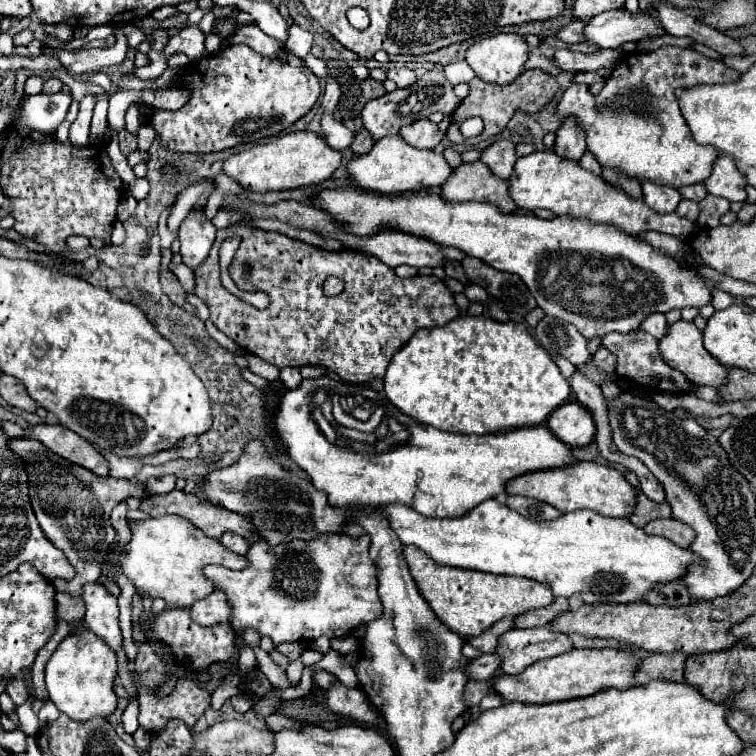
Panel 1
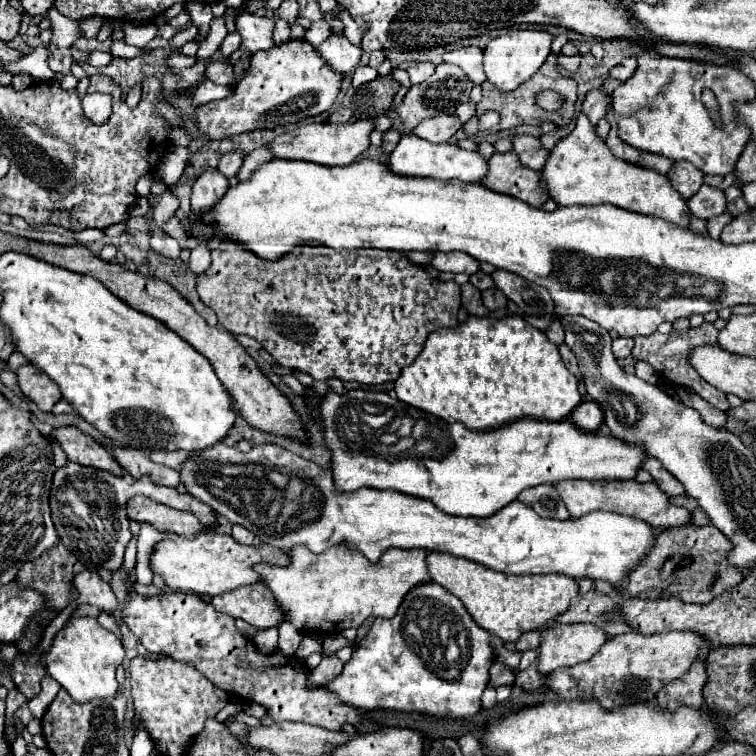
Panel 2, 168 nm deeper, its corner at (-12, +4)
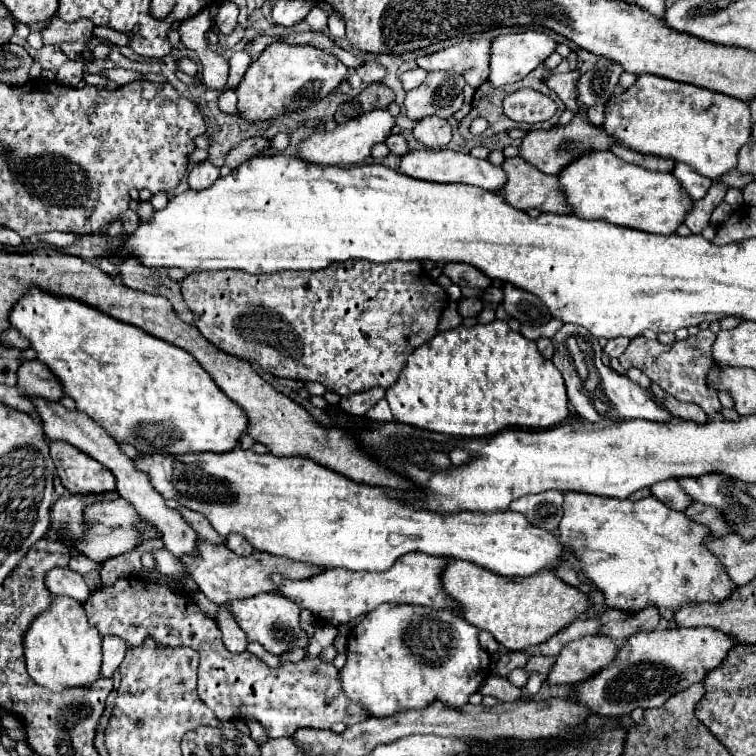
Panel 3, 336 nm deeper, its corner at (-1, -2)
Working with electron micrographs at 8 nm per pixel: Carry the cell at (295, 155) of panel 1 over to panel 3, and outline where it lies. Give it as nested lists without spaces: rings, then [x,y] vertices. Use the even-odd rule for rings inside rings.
[[[377,109],[369,111],[363,115],[363,119],[351,119],[347,123],[337,125],[333,131],[323,131],[323,133],[313,133],[307,139],[303,139],[297,145],[295,157],[317,167],[335,167],[335,165],[357,165],[363,163],[371,155],[371,147],[375,143],[381,143],[387,139],[391,127],[395,125],[393,115],[387,109]]]

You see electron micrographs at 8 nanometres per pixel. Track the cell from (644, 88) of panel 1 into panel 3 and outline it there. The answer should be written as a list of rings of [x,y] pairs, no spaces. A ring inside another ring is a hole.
[[[649,73],[639,75],[637,81],[627,91],[609,99],[609,103],[605,105],[605,123],[603,123],[603,129],[619,145],[643,155],[683,161],[707,179],[717,179],[737,165],[737,153],[749,141],[751,127],[753,121],[751,121],[749,105],[743,103],[741,99]]]

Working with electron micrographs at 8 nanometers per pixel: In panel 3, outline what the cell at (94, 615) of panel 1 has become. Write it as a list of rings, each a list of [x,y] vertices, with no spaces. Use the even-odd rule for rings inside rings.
[[[69,567],[51,569],[45,575],[45,585],[53,595],[65,595],[65,597],[71,597],[79,603],[85,603],[85,599],[91,595],[83,577],[75,571],[71,571]]]

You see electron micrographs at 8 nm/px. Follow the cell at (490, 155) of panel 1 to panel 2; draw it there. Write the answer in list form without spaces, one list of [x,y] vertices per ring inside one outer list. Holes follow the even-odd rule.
[[[518,135],[514,137],[514,151],[518,153],[522,165],[540,171],[546,165],[548,159],[548,149],[540,143],[538,137],[528,137],[528,135]]]

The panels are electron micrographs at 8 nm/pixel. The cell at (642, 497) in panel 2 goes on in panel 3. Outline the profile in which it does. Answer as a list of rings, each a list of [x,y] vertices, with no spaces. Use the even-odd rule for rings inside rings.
[[[573,491],[563,495],[563,519],[559,523],[559,539],[581,561],[585,577],[603,591],[605,603],[611,609],[637,613],[647,605],[657,605],[661,617],[671,621],[673,611],[685,603],[717,603],[719,599],[725,599],[725,595],[729,595],[735,585],[731,583],[731,579],[727,579],[717,557],[713,557],[713,553],[705,549],[707,535],[709,531],[705,525],[693,523],[681,511],[669,509],[663,501],[653,495],[637,501]]]

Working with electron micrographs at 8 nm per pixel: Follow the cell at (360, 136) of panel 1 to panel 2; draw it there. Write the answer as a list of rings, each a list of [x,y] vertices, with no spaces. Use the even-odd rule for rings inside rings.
[[[390,129],[390,131],[386,131],[384,133],[384,145],[382,145],[382,149],[384,149],[384,153],[390,153],[396,145],[398,145],[398,141],[400,141],[400,133],[396,131],[396,129]]]

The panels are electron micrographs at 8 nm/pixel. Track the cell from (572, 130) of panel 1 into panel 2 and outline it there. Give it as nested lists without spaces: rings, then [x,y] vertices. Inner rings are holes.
[[[596,87],[596,89],[588,91],[588,95],[582,103],[582,111],[590,117],[592,123],[598,123],[606,115],[610,103],[612,103],[612,97],[602,87]]]

